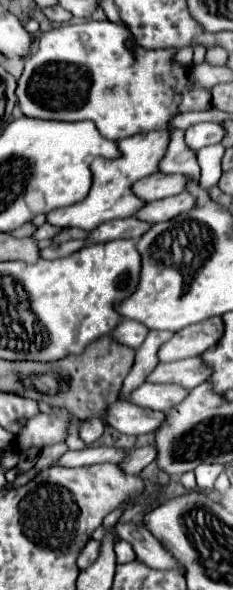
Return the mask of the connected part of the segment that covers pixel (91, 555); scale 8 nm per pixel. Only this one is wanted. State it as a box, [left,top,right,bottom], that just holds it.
[77,539,100,570]

